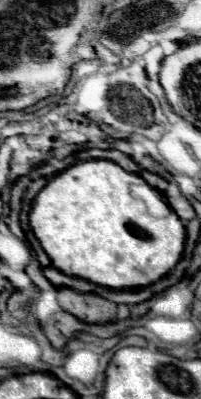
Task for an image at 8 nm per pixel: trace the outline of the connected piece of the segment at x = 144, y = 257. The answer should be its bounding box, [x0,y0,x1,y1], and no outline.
[29,160,185,290]

